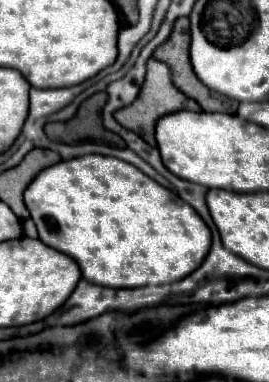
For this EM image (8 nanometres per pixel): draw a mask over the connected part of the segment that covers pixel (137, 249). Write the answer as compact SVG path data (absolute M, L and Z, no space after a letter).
M87 154L45 168L25 190L25 204L37 226L39 240L71 256L85 280L107 288L139 288L181 280L193 268L199 268L211 244L209 226L185 200L145 176L133 164L111 156Z

